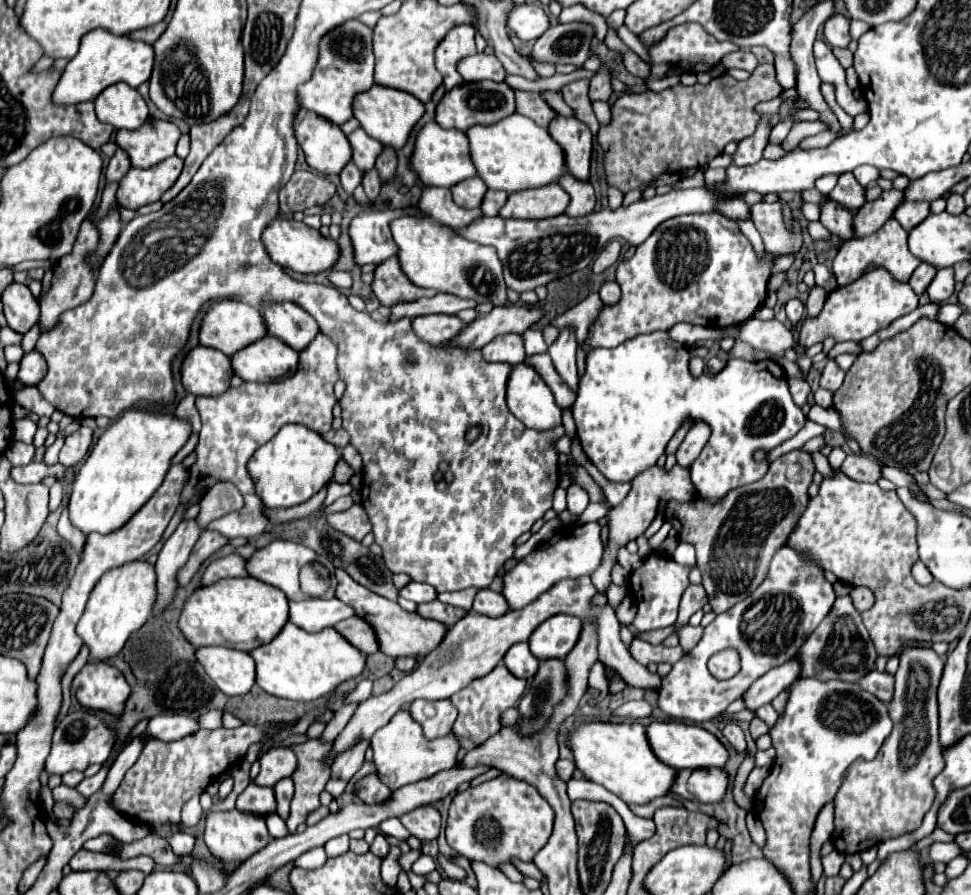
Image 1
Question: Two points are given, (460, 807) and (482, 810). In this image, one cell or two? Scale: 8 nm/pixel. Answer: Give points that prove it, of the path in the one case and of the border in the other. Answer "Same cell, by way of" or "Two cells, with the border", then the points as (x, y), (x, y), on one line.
Same cell, by way of (463, 799)

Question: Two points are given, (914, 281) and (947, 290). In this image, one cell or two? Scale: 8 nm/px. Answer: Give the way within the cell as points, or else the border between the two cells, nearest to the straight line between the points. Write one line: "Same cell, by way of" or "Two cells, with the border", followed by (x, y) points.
Two cells, with the border (926, 292), (928, 285), (933, 281), (934, 275), (937, 273), (937, 269)

